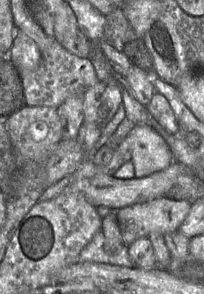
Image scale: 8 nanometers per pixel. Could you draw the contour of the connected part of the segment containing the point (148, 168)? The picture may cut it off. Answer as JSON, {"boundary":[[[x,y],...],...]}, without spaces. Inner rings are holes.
{"boundary":[[[136,125],[124,139],[131,150],[134,177],[141,178],[161,171],[173,162],[167,143],[149,126]]]}

